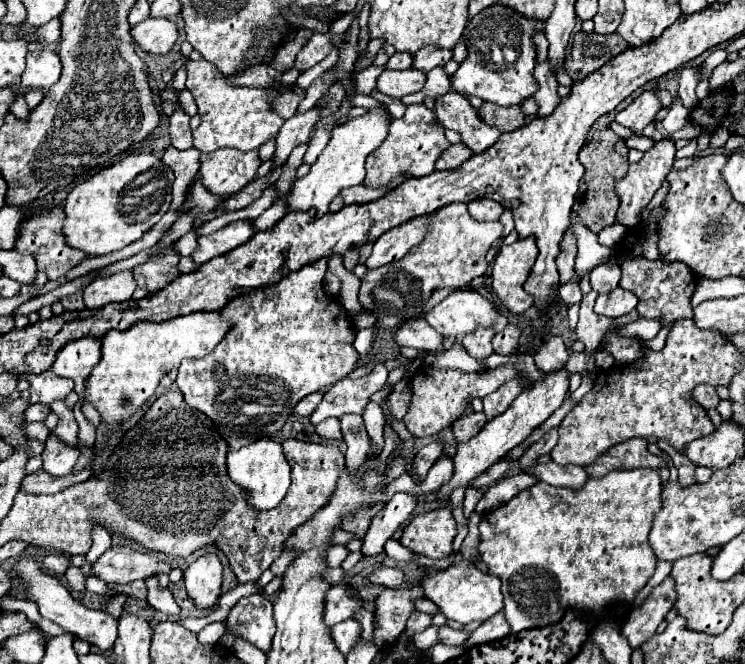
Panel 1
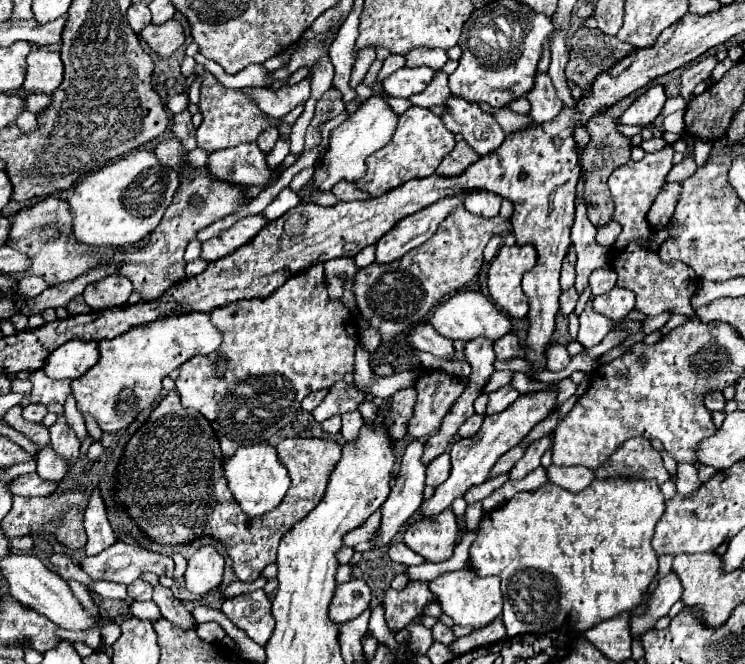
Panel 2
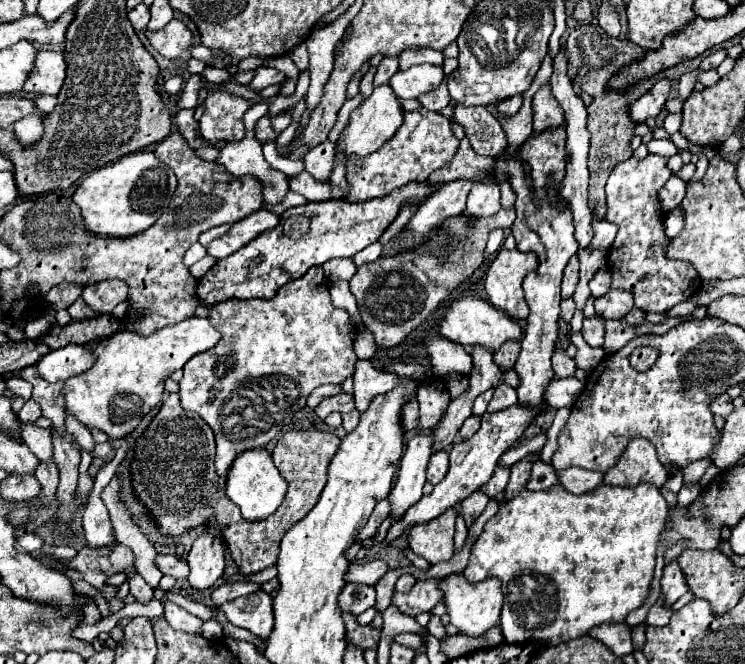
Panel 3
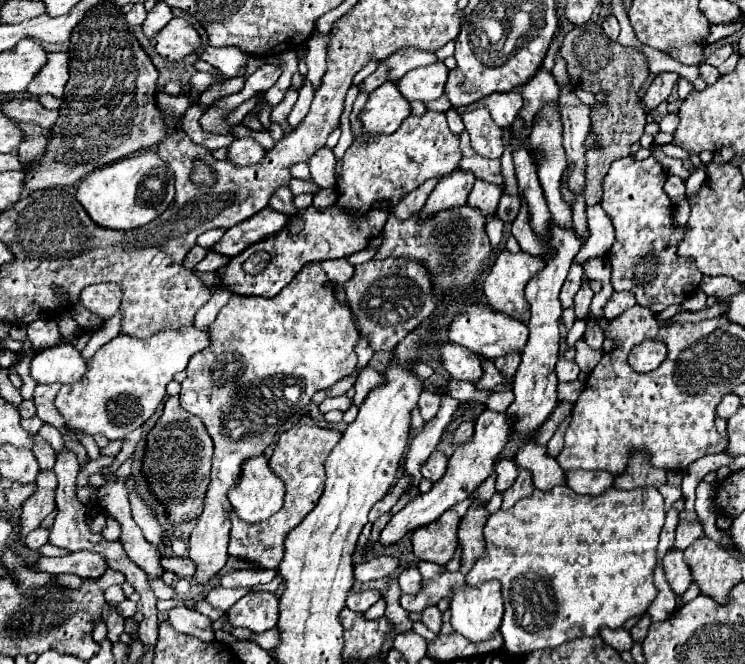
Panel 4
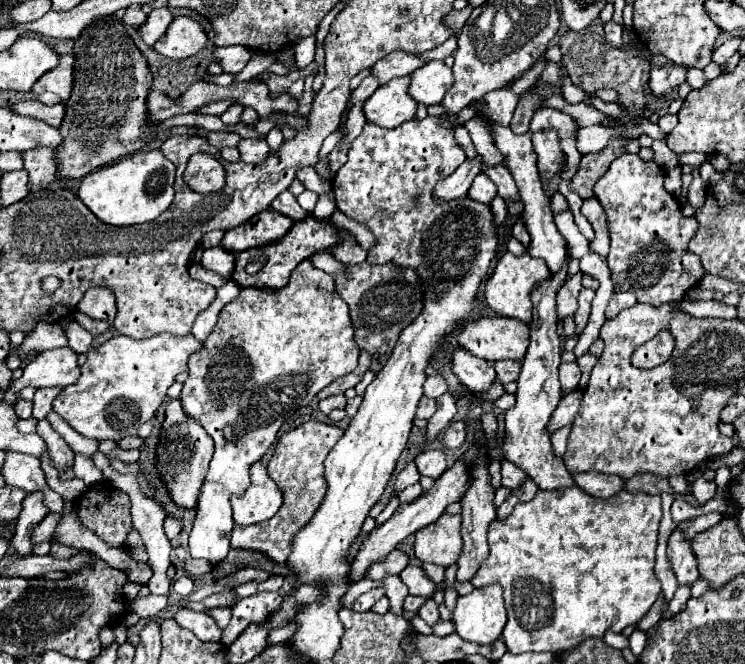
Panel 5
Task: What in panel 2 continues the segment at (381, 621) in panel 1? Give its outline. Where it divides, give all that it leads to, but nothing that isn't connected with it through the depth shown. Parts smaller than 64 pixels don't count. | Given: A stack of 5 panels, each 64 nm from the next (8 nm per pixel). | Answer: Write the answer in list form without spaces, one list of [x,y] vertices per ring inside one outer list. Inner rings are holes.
[[[410,582],[404,590],[392,590],[388,588],[382,598],[386,624],[392,634],[404,630],[414,616],[422,614],[424,606],[432,602],[434,596],[428,592],[428,582]]]

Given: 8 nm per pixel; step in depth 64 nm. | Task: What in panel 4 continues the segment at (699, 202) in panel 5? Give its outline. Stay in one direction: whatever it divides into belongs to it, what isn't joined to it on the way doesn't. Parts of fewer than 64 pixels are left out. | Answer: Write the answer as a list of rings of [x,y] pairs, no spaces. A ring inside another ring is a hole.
[[[702,162],[702,165],[691,174],[691,176],[686,180],[686,198],[690,199],[694,194],[698,193],[704,180],[706,180],[706,170],[704,169],[704,165],[706,163]]]

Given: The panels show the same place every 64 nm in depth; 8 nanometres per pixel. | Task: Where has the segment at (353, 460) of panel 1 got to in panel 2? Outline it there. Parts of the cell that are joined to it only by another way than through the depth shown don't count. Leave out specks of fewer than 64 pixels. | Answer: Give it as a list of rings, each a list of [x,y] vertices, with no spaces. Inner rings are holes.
[[[352,412],[352,414],[344,414],[342,416],[342,436],[346,442],[356,442],[358,434],[360,434],[360,428],[362,428],[362,416],[360,412]]]

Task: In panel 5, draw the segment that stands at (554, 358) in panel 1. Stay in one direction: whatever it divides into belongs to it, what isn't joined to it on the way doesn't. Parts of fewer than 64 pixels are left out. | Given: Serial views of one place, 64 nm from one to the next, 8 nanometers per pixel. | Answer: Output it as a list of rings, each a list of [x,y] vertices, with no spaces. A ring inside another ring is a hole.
[[[562,362],[560,364],[560,382],[562,382],[562,390],[568,392],[568,390],[574,390],[576,384],[580,380],[580,368],[576,362]]]

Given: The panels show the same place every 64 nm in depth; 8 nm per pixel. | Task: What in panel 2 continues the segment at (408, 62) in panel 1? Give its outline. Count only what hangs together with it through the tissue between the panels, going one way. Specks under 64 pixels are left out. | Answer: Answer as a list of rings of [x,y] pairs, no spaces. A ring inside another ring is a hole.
[[[390,54],[390,56],[384,60],[384,66],[382,66],[382,70],[378,72],[378,82],[380,82],[380,80],[384,80],[384,76],[390,76],[392,72],[400,70],[404,64],[406,64],[406,58],[404,58],[404,56]]]

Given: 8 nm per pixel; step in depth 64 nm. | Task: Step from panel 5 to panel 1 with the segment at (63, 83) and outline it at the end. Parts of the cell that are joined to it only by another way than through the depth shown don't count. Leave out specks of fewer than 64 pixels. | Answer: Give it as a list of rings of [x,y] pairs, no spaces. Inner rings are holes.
[[[34,50],[26,56],[26,70],[22,72],[22,88],[48,90],[60,78],[60,58],[52,50]]]

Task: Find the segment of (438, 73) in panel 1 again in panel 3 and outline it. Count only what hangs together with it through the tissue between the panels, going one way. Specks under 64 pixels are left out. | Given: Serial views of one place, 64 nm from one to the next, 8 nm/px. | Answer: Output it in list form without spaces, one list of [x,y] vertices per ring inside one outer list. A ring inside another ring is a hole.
[[[442,80],[442,84],[438,88],[434,88],[432,92],[426,92],[422,94],[420,98],[420,104],[428,110],[442,110],[450,104],[450,96],[448,96],[448,88],[446,88],[446,80]]]

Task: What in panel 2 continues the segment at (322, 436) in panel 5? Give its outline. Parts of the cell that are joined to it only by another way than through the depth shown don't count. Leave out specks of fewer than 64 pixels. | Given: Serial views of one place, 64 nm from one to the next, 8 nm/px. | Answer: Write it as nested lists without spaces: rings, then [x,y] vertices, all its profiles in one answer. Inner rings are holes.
[[[176,390],[164,394],[158,406],[150,412],[148,420],[132,434],[126,442],[124,454],[116,468],[116,492],[114,492],[114,506],[122,506],[128,516],[134,520],[138,530],[150,540],[162,546],[178,546],[178,544],[192,544],[202,536],[212,536],[220,544],[226,546],[228,556],[232,558],[232,570],[242,582],[254,582],[262,570],[276,562],[276,552],[280,538],[304,516],[308,516],[318,502],[322,500],[330,474],[342,458],[342,446],[334,440],[320,440],[320,438],[284,438],[278,446],[280,460],[288,466],[292,484],[288,494],[280,502],[278,508],[264,516],[248,518],[236,498],[232,496],[224,468],[222,468],[222,450],[218,444],[218,436],[212,430],[210,422],[196,410],[188,410],[180,404],[180,394]]]

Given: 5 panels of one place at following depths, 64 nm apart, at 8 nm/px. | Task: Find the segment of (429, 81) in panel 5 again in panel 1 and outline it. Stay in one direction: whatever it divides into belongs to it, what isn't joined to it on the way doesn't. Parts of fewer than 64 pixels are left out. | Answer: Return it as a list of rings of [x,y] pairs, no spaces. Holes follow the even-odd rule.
[[[384,70],[378,76],[376,90],[392,96],[392,98],[402,98],[406,94],[418,92],[424,88],[426,82],[426,72],[422,70]]]

